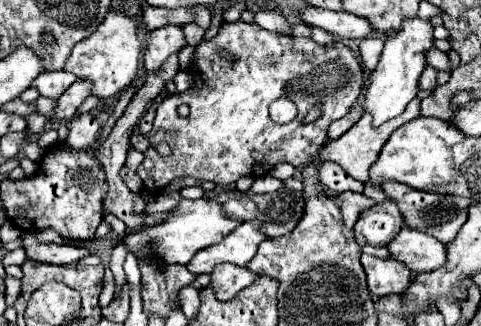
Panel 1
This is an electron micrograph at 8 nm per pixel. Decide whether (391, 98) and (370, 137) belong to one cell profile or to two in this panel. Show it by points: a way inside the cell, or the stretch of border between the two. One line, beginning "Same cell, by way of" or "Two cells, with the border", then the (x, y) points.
Two cells, with the border (363, 113), (370, 114), (373, 127), (379, 128), (388, 120), (403, 114), (407, 105), (416, 97)

